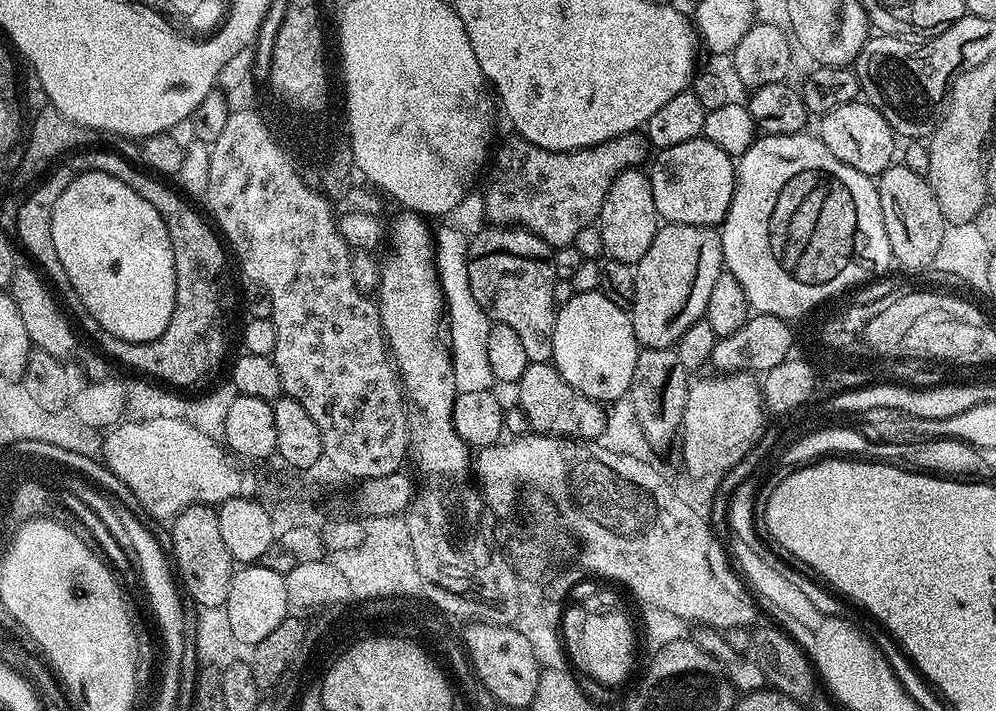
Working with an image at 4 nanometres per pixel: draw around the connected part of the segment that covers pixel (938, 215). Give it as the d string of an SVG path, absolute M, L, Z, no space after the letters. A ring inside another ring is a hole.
M896 162L880 173L876 189L882 202L882 218L886 222L886 238L890 238L893 261L904 268L927 269L934 254L938 254L938 246L942 246L946 227L942 206L938 206L938 198L934 198L927 176L914 174L914 170L907 168L903 162Z

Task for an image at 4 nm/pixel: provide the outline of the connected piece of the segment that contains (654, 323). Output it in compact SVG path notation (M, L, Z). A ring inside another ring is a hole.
M661 223L654 234L654 242L650 242L650 250L642 254L642 258L634 266L634 271L636 281L630 315L636 340L641 348L676 346L690 326L705 319L714 282L718 282L720 273L725 271L719 231L706 226Z

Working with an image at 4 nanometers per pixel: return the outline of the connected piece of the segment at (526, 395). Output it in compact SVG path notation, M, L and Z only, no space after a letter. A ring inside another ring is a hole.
M529 364L526 374L522 374L520 383L515 385L515 403L528 419L529 429L533 433L545 436L567 436L573 440L599 441L603 428L607 424L606 408L601 401L586 398L574 386L570 386L558 374L556 365Z

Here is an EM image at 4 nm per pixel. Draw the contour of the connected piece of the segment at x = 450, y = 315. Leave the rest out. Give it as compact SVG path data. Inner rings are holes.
M448 224L445 228L436 228L436 269L438 282L444 295L446 313L446 343L452 354L452 370L457 393L472 393L474 390L489 391L497 383L490 370L490 358L486 355L486 334L490 334L493 321L478 306L478 298L474 298L474 290L470 290L470 274L468 273L469 233Z

